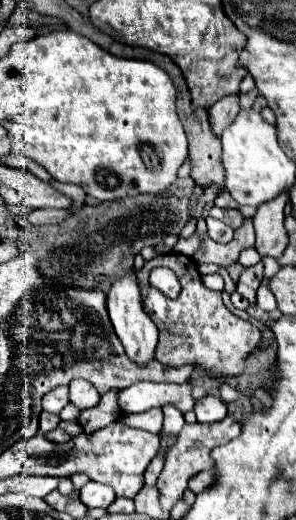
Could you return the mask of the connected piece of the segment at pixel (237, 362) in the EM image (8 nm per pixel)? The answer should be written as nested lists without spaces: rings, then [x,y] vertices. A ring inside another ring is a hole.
[[[177,252],[157,256],[145,262],[143,270],[137,272],[137,282],[143,294],[143,306],[149,318],[159,328],[159,350],[155,354],[159,362],[167,366],[203,366],[211,376],[219,378],[243,374],[245,356],[253,352],[253,348],[259,344],[261,330],[251,322],[231,314],[221,300],[221,292],[213,292],[203,286],[197,262],[193,258]],[[155,266],[167,266],[177,274],[183,286],[177,300],[167,298],[161,290],[153,290],[153,286],[149,284],[149,272]]]

